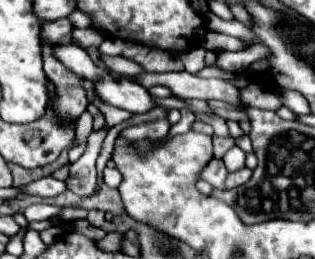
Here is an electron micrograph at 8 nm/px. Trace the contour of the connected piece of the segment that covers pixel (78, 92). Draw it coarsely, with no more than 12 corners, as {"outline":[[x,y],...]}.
{"outline":[[43,44],[45,74],[57,86],[55,108],[77,120],[87,108],[81,76],[65,70]]}

